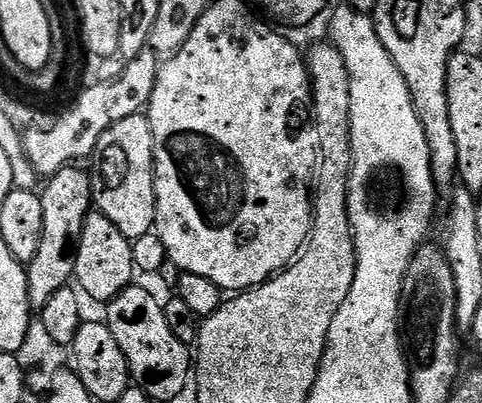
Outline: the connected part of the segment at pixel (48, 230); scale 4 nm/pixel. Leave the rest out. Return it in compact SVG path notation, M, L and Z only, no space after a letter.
M80 166L61 167L48 176L46 183L49 184L46 187L44 184L39 191L43 205L43 237L39 237L39 249L27 265L29 305L33 309L45 307L47 301L59 289L70 286L74 278L77 239L81 236L85 218L93 207L93 180L90 172L80 171L77 167Z

